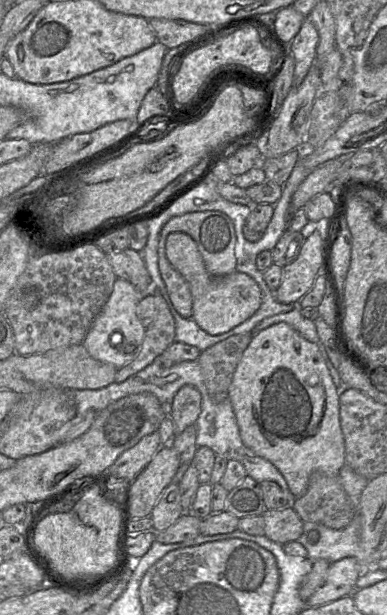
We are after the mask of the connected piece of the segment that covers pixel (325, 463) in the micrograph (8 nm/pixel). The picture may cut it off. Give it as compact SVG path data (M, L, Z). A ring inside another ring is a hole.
M284 322L269 326L253 336L234 371L228 399L241 439L246 447L278 469L295 498L305 494L312 473L338 475L345 465L345 441L339 414L340 390L317 346Z

